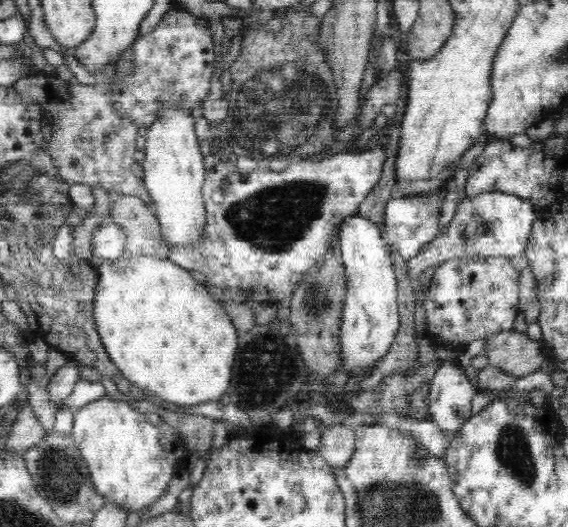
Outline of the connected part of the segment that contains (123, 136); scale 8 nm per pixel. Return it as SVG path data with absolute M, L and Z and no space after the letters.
M34 72L23 75L17 82L17 89L23 95L26 103L35 103L51 117L53 123L53 139L51 145L45 148L55 159L55 165L60 171L60 177L65 182L79 181L91 185L91 188L102 187L114 196L132 196L141 198L143 204L152 207L144 179L131 173L135 155L135 139L137 127L131 119L121 119L112 108L110 99L110 83L97 82L94 85L75 85L75 89L67 89L61 79L45 77Z

